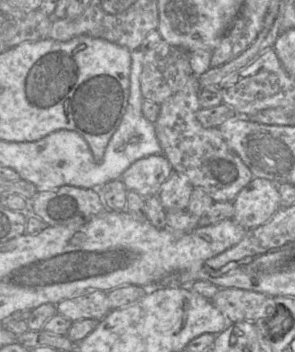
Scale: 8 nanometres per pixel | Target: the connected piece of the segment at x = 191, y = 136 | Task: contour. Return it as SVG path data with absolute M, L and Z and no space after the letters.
M192 75L181 90L160 103L160 113L154 122L156 136L162 154L168 159L174 172L186 175L194 187L203 188L214 202L233 201L254 176L241 158L228 147L218 128L206 128L197 120L196 113L201 108L199 91L198 76Z

